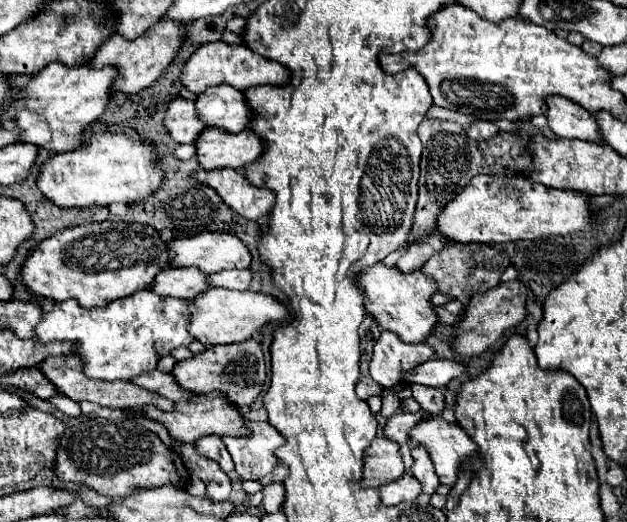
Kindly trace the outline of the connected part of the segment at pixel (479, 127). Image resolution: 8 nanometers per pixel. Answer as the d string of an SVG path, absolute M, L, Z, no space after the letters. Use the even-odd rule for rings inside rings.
M476 121L474 125L470 125L466 129L466 135L470 139L476 139L476 141L486 141L488 137L492 137L496 133L498 133L498 127L492 125L492 123L488 123L488 121Z

